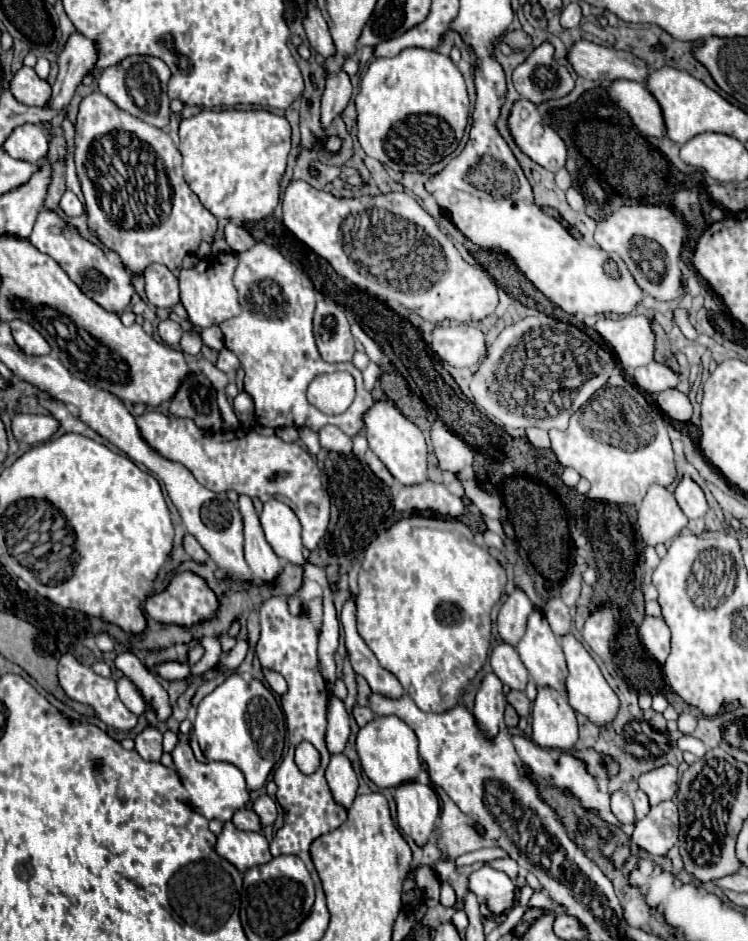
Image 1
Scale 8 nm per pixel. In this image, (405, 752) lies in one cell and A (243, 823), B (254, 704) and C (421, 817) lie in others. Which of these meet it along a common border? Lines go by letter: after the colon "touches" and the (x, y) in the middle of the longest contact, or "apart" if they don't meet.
A: apart
B: apart
C: touches (402, 782)

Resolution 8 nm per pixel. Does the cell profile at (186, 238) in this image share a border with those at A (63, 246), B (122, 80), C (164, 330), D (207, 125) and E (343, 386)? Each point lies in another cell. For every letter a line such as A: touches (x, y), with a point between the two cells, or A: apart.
A: touches (124, 265)
B: touches (127, 111)
C: apart
D: touches (192, 189)
E: apart

